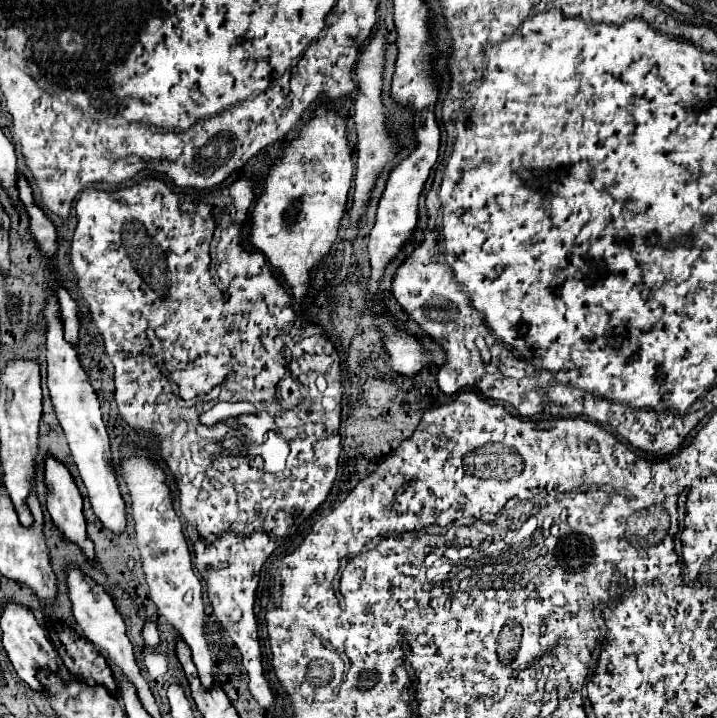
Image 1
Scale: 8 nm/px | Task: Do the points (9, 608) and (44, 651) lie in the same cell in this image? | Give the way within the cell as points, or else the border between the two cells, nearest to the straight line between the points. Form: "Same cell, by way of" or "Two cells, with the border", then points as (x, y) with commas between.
Same cell, by way of (20, 641), (40, 655)

